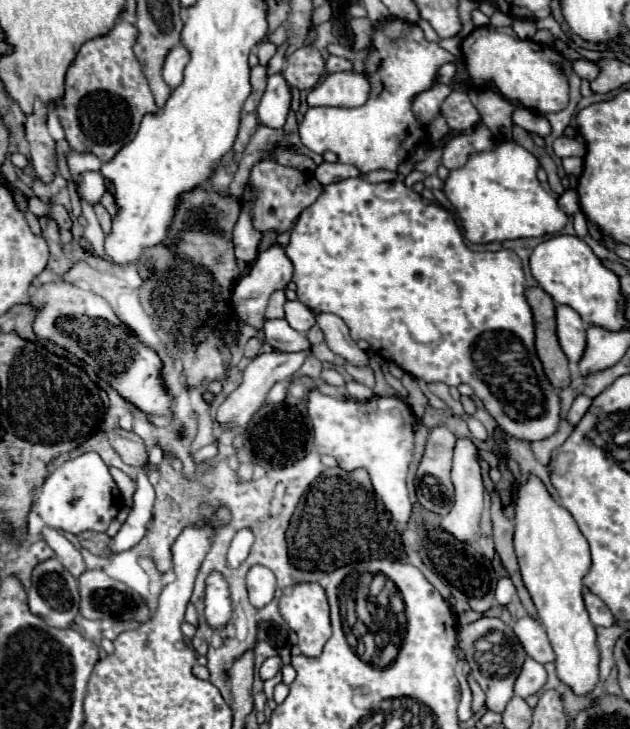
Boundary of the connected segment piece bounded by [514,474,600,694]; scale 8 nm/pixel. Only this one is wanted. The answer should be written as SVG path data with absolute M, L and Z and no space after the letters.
M528 474L515 499L514 548L540 622L556 652L558 678L576 694L586 694L598 682L596 632L582 600L582 578L590 570L590 548L572 514L560 506L536 474Z

